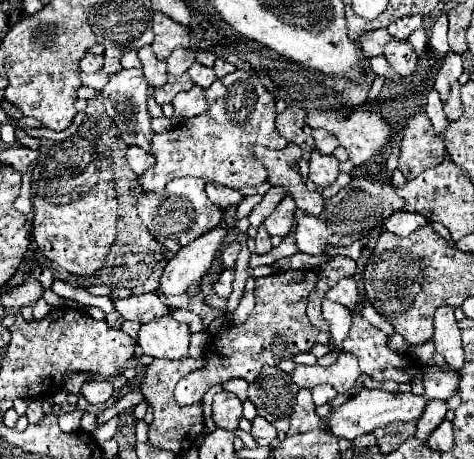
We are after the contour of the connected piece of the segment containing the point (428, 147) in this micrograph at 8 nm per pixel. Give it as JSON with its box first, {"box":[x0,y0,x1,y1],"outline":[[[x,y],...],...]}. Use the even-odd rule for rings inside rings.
{"box":[399,113,445,179],"outline":[[[425,113],[415,115],[401,139],[401,155],[399,155],[399,171],[405,179],[415,179],[419,173],[439,165],[445,157],[445,143],[435,137],[431,121]]]}

